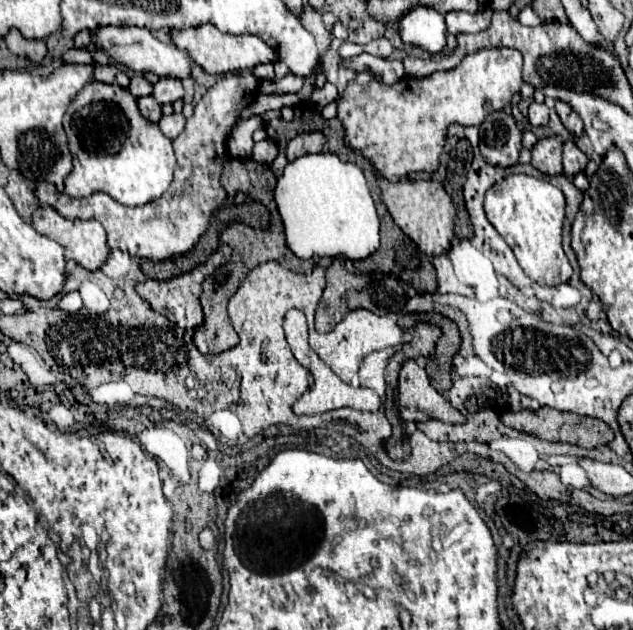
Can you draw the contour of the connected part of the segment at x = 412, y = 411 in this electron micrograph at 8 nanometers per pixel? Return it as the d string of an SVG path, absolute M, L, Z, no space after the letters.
M406 361L398 379L398 405L406 421L438 419L444 423L462 423L466 417L450 405L432 385L426 371L416 361Z

